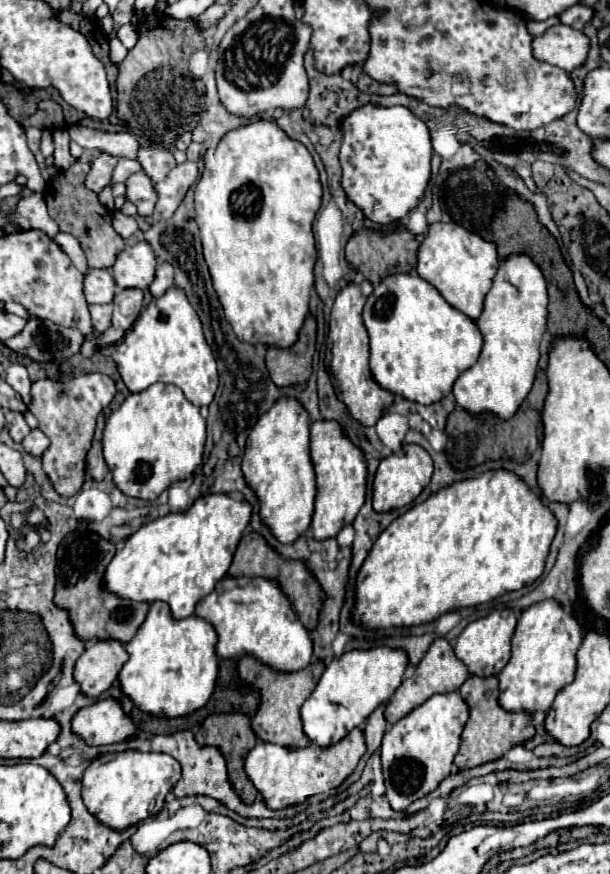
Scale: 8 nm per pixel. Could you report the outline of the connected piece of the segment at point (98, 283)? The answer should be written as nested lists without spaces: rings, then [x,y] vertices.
[[[88,268],[84,274],[84,296],[88,304],[108,304],[116,292],[114,278],[108,268]]]

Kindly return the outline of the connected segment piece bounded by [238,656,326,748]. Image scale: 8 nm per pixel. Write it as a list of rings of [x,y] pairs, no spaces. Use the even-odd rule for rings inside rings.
[[[242,656],[238,660],[238,672],[240,672],[242,682],[256,686],[262,692],[262,702],[258,706],[258,714],[252,720],[252,728],[258,738],[286,746],[286,748],[304,748],[310,744],[310,738],[304,734],[304,728],[302,728],[300,708],[302,708],[304,700],[316,688],[324,668],[326,668],[326,664],[322,660],[314,660],[312,664],[308,664],[302,670],[296,670],[296,672],[276,672],[274,668],[262,664],[254,656]]]

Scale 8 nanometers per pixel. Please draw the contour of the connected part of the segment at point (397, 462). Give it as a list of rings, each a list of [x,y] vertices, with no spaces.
[[[404,444],[398,452],[384,458],[376,470],[374,490],[372,490],[374,492],[374,510],[388,512],[392,508],[402,508],[402,506],[410,504],[424,490],[424,486],[430,482],[432,470],[434,470],[432,458],[422,446]]]

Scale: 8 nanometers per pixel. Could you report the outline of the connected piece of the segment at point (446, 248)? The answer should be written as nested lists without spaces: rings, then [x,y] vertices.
[[[436,222],[430,224],[424,240],[420,242],[416,270],[426,282],[436,286],[448,304],[478,320],[484,296],[488,294],[492,278],[498,270],[498,250],[494,242],[484,240],[476,232],[470,232],[456,222]]]

